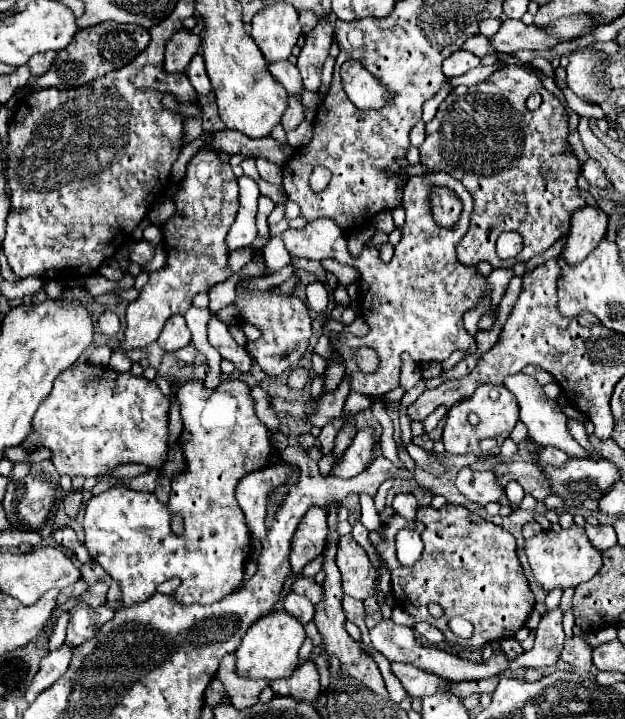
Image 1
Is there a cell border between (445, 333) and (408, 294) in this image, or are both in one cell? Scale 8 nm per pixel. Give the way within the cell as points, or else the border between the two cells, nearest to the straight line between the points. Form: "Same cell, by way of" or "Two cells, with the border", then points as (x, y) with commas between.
Same cell, by way of (427, 314)

